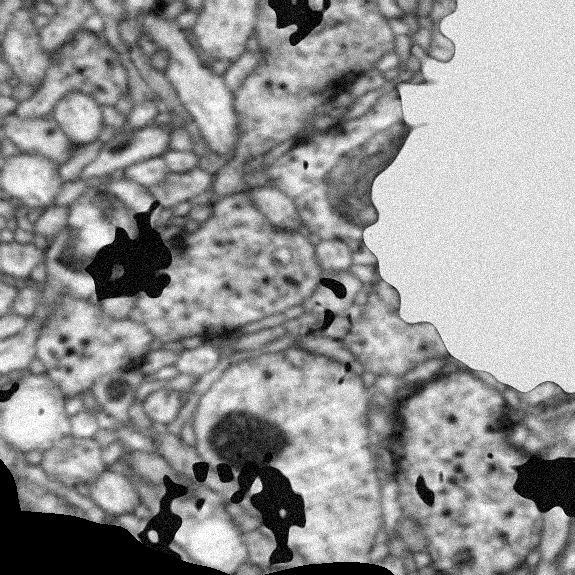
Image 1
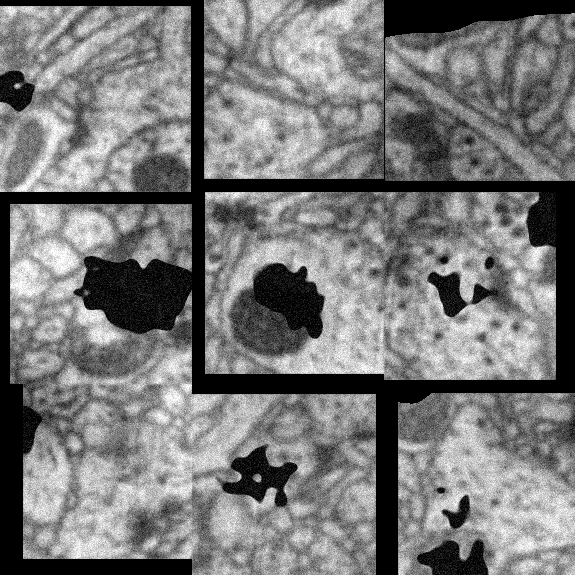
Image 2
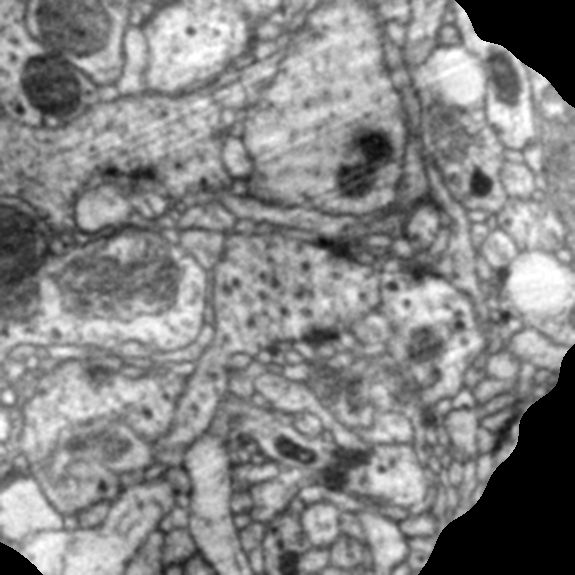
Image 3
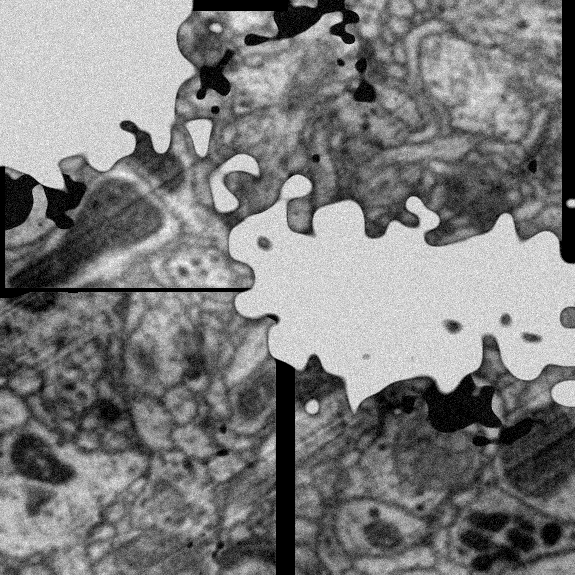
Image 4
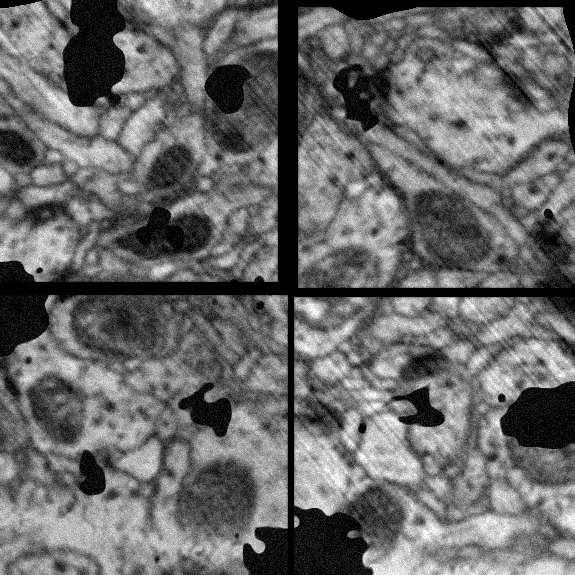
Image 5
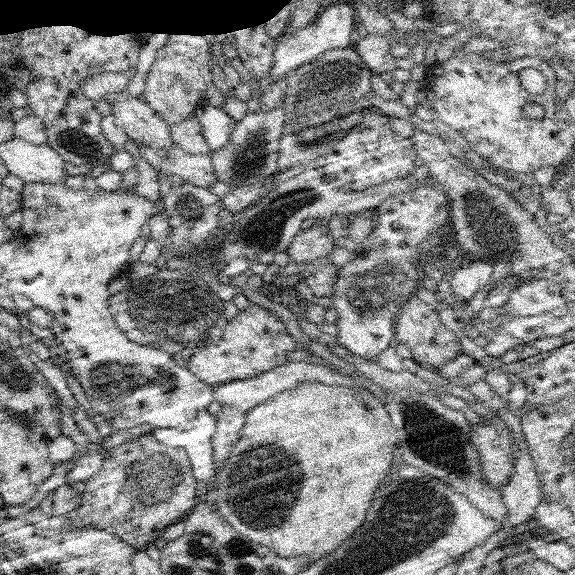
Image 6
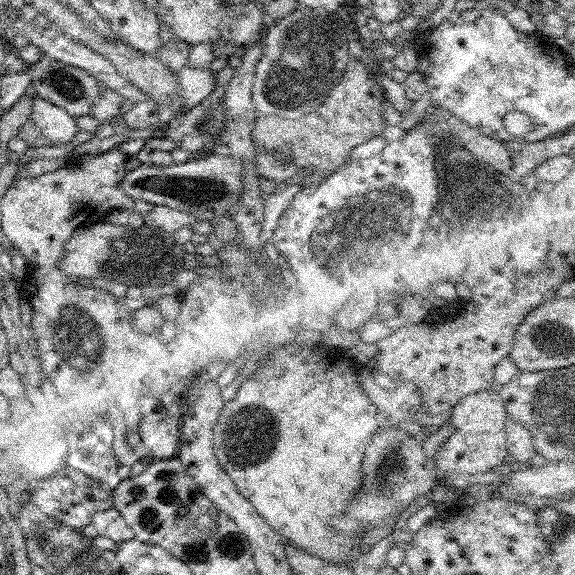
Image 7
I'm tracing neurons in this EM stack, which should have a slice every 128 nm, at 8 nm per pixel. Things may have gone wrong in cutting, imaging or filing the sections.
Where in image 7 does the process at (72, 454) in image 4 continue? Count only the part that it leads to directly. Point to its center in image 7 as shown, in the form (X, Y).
(87, 342)

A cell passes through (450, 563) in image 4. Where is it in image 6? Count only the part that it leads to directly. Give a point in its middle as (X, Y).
(146, 569)

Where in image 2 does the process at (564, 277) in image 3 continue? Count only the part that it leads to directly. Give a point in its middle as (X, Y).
(228, 524)

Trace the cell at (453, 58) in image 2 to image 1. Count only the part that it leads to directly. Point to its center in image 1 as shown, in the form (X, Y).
(52, 37)

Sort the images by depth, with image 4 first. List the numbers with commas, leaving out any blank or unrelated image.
4, 6, 5, 7, 3, 1, 2

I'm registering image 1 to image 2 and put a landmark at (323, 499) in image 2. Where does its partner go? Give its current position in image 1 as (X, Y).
(130, 402)

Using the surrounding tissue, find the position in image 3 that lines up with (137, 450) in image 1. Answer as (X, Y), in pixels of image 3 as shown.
(466, 197)

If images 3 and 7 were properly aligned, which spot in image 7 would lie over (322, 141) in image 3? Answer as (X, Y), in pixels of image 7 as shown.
(301, 447)

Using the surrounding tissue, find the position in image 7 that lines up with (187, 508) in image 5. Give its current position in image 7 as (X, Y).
(214, 436)

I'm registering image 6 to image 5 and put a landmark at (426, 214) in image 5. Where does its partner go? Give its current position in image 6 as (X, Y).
(474, 214)

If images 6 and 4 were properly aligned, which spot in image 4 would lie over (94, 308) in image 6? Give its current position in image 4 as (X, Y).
(77, 568)

